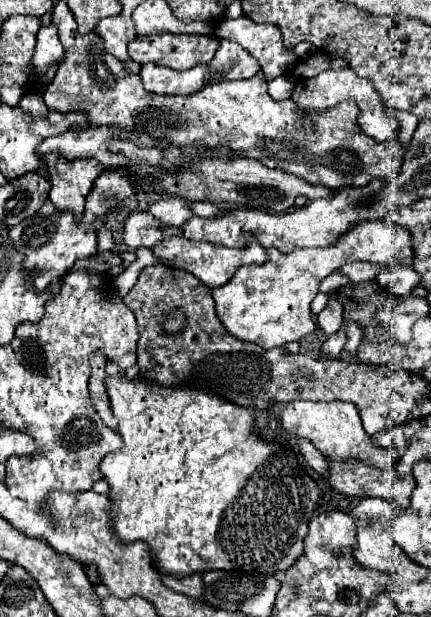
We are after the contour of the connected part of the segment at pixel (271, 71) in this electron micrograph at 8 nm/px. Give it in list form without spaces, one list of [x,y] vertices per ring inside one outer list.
[[[240,16],[236,20],[220,20],[216,24],[214,34],[222,40],[230,40],[240,44],[250,56],[254,56],[266,80],[274,80],[278,76],[284,76],[290,72],[292,66],[296,66],[296,56],[292,54],[292,48],[284,48],[280,40],[280,30],[272,24],[252,24],[246,16]]]

